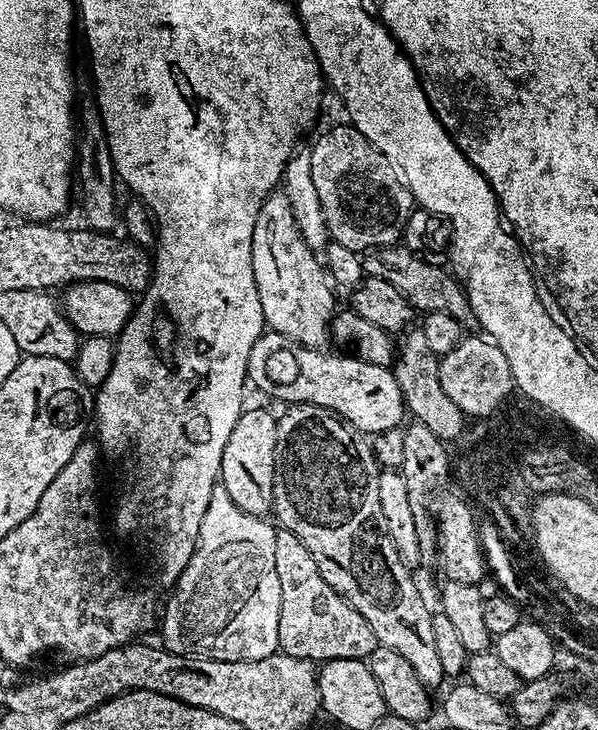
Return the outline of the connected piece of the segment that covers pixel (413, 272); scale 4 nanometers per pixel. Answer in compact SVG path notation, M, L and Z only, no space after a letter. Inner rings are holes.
M403 246L371 249L363 257L363 261L367 275L374 278L386 278L390 286L402 290L402 294L412 303L417 313L441 312L450 314L450 318L458 318L462 322L473 319L472 306L464 292L464 285L447 267L428 264L421 256L416 256L409 248Z

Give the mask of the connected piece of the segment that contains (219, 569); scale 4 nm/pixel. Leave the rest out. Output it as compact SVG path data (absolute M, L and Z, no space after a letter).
M217 486L210 494L210 504L206 506L206 514L202 514L202 524L198 530L196 545L192 551L188 565L178 577L171 589L172 597L168 600L168 609L164 612L164 640L163 647L169 652L177 652L183 656L205 656L215 660L257 660L267 656L277 655L280 643L278 642L278 614L282 606L282 586L278 578L278 570L274 566L274 538L277 529L267 524L268 520L240 510L227 494L224 487Z

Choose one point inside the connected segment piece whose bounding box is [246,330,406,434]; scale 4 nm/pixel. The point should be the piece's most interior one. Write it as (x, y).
(366, 395)

